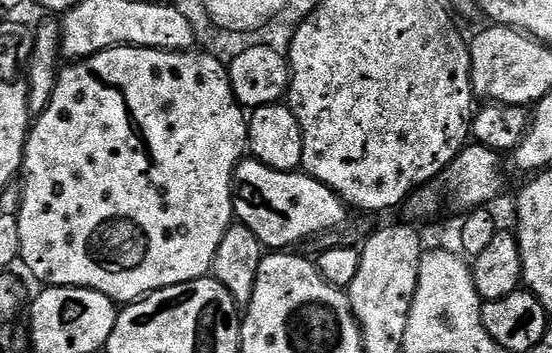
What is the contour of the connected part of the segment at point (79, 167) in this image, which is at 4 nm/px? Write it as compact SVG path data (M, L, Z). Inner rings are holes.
M117 45L114 49L99 51L83 61L73 61L69 66L66 64L58 72L51 103L47 111L43 111L43 115L32 122L29 138L25 140L25 185L20 186L19 261L42 281L42 286L73 285L76 289L99 291L114 303L132 303L160 289L210 276L215 251L219 251L223 235L227 235L230 225L235 221L233 176L237 164L246 156L249 147L249 123L246 110L233 94L226 65L209 51L197 52Z

